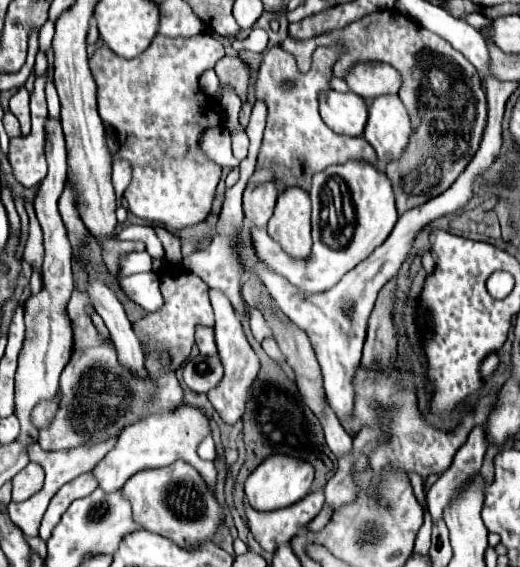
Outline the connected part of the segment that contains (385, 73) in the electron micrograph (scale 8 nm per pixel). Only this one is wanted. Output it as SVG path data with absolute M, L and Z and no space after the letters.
M355 62L343 76L349 90L365 100L383 92L397 92L401 86L399 72L383 62Z

